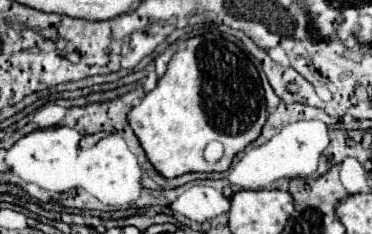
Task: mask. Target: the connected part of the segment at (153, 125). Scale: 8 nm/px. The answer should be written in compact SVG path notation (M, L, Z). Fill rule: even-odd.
M207 31L187 39L171 57L157 87L127 115L147 159L157 173L167 179L193 171L227 171L233 157L259 137L265 119L265 95L251 57L235 43L223 39L219 31ZM211 141L223 145L223 157L217 163L207 163L203 157L203 151Z

